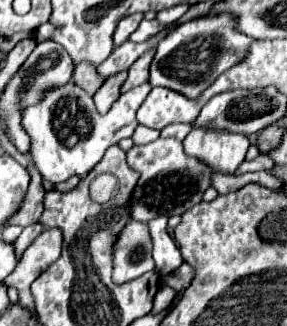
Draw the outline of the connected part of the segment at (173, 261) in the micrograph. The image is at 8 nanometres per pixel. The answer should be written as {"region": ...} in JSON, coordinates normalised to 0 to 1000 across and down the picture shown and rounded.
{"region":[[[557,660],[530,678],[516,678],[523,696],[523,721],[537,733],[537,801],[544,801],[544,831],[557,844],[585,844],[599,831],[613,831],[641,801],[634,782],[613,758],[613,745],[592,733],[585,709],[578,709],[578,666]]]}

